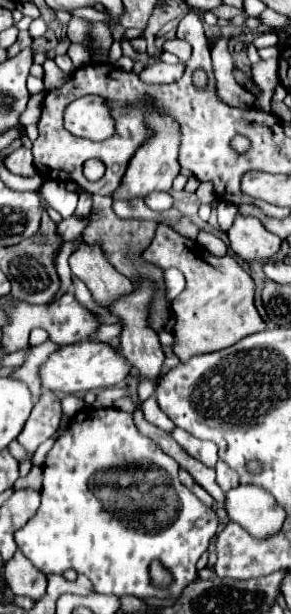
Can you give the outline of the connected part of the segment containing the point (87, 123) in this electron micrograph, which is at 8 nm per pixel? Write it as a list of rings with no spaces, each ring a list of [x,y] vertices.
[[[82,96],[74,100],[64,114],[64,126],[83,138],[102,141],[114,133],[110,108],[100,96]]]

